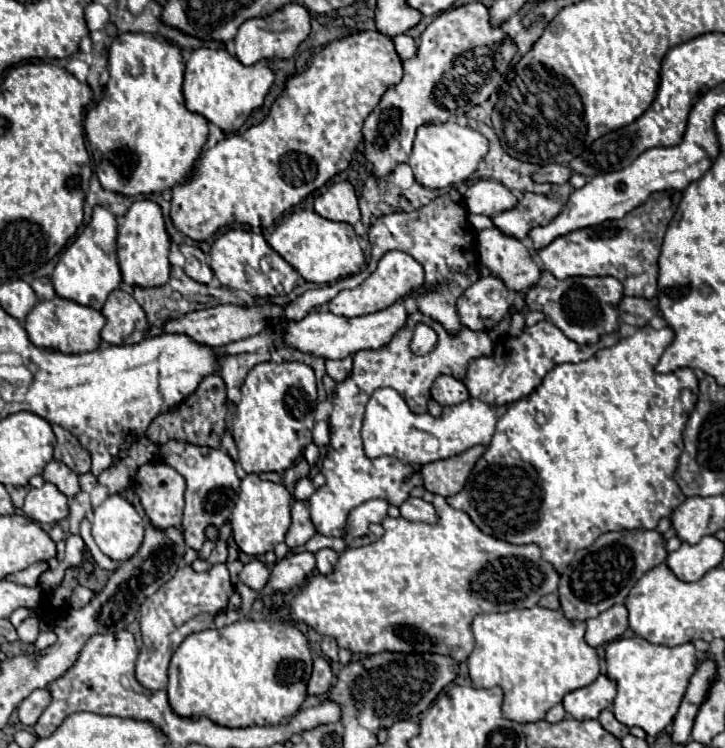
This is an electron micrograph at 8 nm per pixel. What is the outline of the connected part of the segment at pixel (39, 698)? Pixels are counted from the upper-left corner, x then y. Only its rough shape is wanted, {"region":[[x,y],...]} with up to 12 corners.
{"region":[[35,689],[19,707],[19,721],[33,727],[51,703],[49,689]]}

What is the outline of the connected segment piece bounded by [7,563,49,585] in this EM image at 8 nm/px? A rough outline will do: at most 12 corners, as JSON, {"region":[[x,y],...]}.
{"region":[[47,563],[11,573],[7,579],[19,585],[37,585],[39,575],[49,569]]}

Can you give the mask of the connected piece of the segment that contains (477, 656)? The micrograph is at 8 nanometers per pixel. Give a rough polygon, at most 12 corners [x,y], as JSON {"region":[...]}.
{"region":[[481,613],[467,659],[503,715],[541,721],[599,677],[585,623]]}

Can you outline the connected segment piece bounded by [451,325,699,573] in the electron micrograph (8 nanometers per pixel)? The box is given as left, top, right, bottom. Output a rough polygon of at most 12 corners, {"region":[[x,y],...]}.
{"region":[[651,325],[507,407],[451,507],[559,573],[655,529],[699,395]]}

